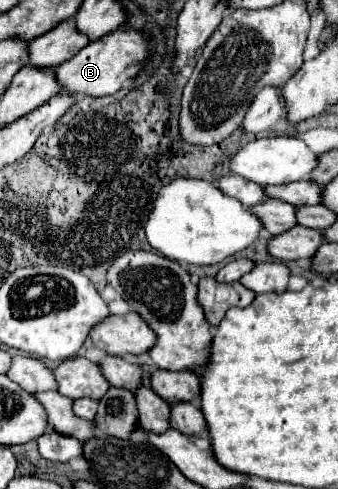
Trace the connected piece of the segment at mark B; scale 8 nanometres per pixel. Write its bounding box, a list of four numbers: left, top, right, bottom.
[54,29,150,97]

